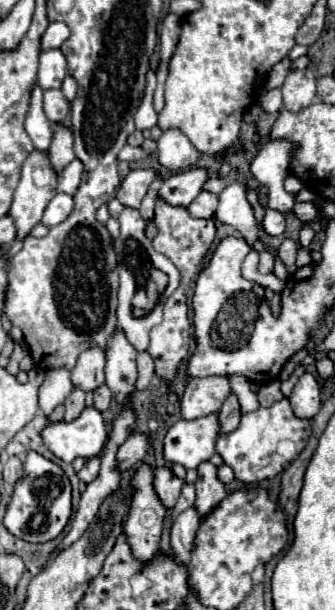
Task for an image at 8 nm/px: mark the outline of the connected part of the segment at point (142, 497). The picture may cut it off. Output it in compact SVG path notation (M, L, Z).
M141 463L131 477L133 499L131 499L131 507L129 507L129 517L125 521L125 535L127 535L127 543L131 545L131 551L135 553L135 557L139 557L139 561L151 561L151 557L155 557L155 553L159 551L163 517L167 511L153 487L153 477L155 477L153 469L155 467L151 467L149 463Z

